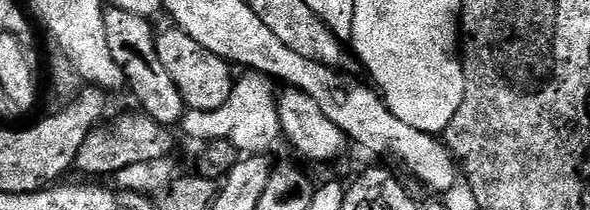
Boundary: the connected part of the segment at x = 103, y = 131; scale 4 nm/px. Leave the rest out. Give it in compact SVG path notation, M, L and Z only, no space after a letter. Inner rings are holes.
M145 113L138 115L122 115L119 119L114 119L110 124L95 127L88 141L80 145L78 154L77 170L82 170L86 177L98 177L94 175L115 176L120 169L128 165L140 165L141 163L151 163L157 159L165 159L173 156L174 151L174 131Z

